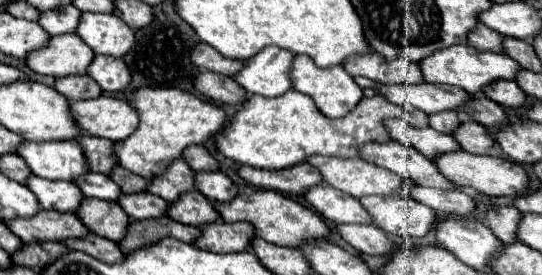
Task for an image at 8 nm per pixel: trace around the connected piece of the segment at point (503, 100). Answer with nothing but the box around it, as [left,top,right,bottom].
[484,81,526,107]

